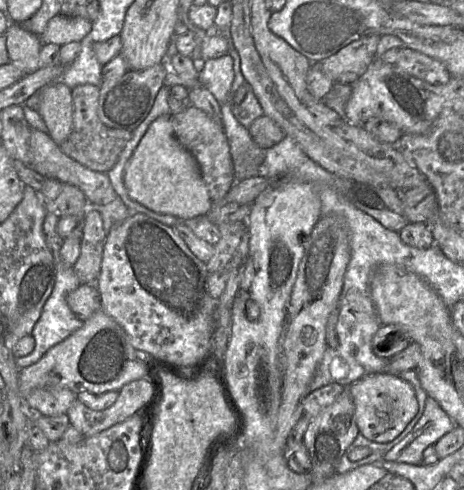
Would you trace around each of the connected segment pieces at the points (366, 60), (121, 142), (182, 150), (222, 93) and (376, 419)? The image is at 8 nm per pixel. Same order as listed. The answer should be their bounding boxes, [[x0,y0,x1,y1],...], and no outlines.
[[312,35,380,84],[60,84,132,172],[123,115,212,220],[194,54,235,111],[344,374,419,443]]

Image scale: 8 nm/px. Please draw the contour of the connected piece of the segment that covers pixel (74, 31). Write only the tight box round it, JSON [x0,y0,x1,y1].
[41,15,93,46]

